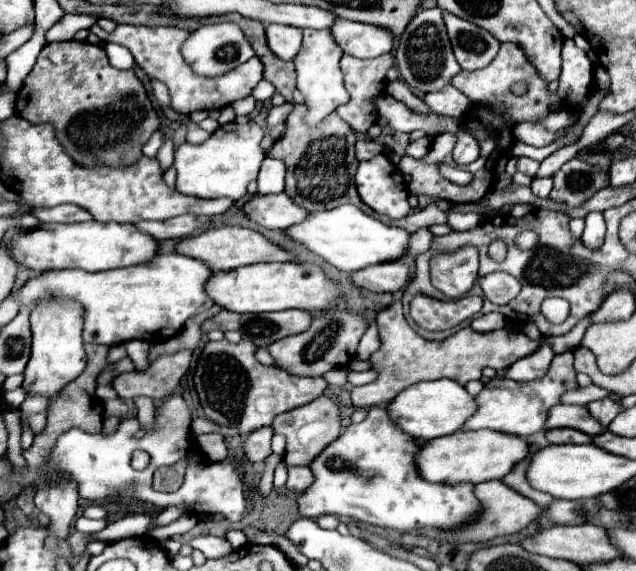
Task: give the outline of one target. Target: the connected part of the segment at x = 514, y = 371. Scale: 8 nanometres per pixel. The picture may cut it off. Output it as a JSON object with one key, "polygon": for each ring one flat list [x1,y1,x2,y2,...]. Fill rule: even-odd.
{"polygon":[[542,343,534,353,522,357,520,361,516,361,508,371,506,377,508,379,516,379,516,381,536,381,542,379,546,375,546,369,550,369,550,361,554,359,554,351,550,349,548,343]]}

